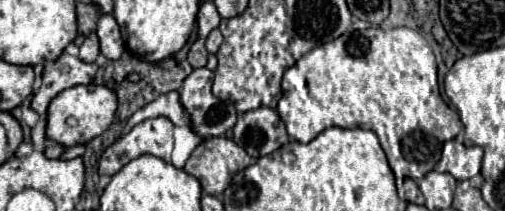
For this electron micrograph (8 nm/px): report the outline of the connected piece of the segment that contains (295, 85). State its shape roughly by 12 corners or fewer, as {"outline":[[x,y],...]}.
{"outline":[[410,28],[354,30],[284,72],[304,144],[374,130],[420,180],[462,130]]}

